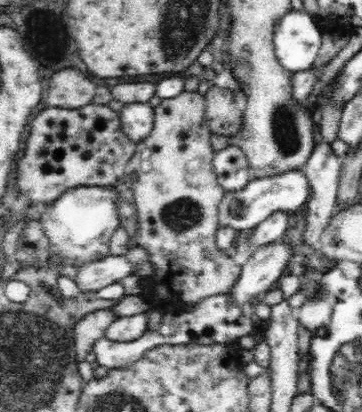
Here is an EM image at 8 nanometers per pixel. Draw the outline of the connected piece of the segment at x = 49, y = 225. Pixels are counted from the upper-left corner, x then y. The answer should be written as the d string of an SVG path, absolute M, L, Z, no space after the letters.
M79 186L65 191L51 205L40 210L37 221L49 240L50 262L73 265L79 269L92 261L110 256L111 237L120 225L117 198L118 189L114 186Z

